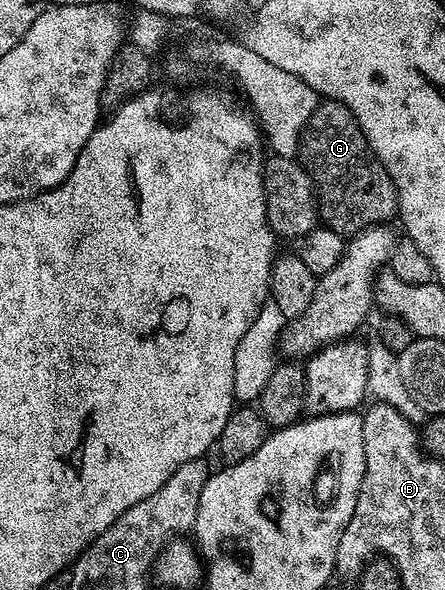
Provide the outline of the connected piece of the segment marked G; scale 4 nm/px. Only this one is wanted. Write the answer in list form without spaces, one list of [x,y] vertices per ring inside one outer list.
[[[320,104],[307,121],[307,128],[303,138],[299,141],[298,157],[301,165],[311,176],[312,182],[321,191],[319,202],[319,217],[322,225],[330,233],[344,236],[354,236],[362,230],[369,230],[373,226],[390,223],[390,218],[396,217],[399,209],[399,197],[395,195],[395,185],[389,172],[377,160],[375,153],[369,148],[353,112],[347,106],[338,104]]]

